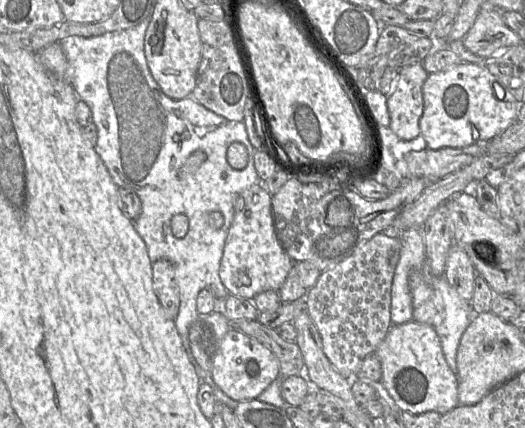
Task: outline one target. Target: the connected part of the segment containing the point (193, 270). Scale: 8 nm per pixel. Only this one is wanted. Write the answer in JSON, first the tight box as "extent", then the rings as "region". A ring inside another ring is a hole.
{"extent":[59,16,265,410],"region":[[[150,16],[146,17],[144,20],[142,20],[138,25],[126,29],[126,30],[121,30],[121,31],[114,31],[114,32],[108,32],[99,36],[93,36],[93,37],[83,37],[83,36],[78,36],[78,35],[73,35],[73,36],[68,36],[62,40],[59,41],[60,45],[62,46],[65,55],[67,57],[68,63],[69,63],[69,82],[71,83],[72,87],[74,88],[75,93],[77,94],[78,98],[83,100],[91,109],[92,112],[92,118],[93,118],[93,123],[97,127],[97,132],[98,132],[98,137],[97,137],[97,142],[94,146],[94,149],[96,153],[99,155],[101,160],[103,161],[105,167],[107,168],[113,182],[117,187],[126,187],[126,188],[131,188],[134,190],[134,192],[137,194],[137,196],[140,199],[142,208],[141,212],[138,215],[138,217],[133,220],[134,228],[139,234],[139,236],[142,238],[144,241],[146,248],[147,248],[147,253],[149,256],[149,259],[151,263],[154,263],[158,259],[167,259],[169,260],[175,268],[175,279],[179,288],[179,297],[180,297],[180,306],[179,306],[179,311],[174,319],[176,328],[178,330],[178,333],[181,337],[183,346],[187,352],[188,357],[191,359],[191,363],[194,365],[197,375],[199,376],[201,383],[207,383],[213,390],[214,396],[216,398],[217,404],[221,405],[227,405],[229,408],[232,410],[235,409],[237,406],[238,402],[234,401],[233,399],[229,398],[227,395],[223,393],[223,391],[214,383],[212,379],[212,372],[210,371],[204,371],[200,366],[196,363],[196,361],[192,358],[190,354],[190,347],[189,347],[189,328],[192,325],[192,323],[199,318],[199,313],[197,312],[196,309],[196,299],[198,296],[198,293],[205,289],[206,287],[211,287],[212,288],[212,296],[213,300],[215,303],[215,311],[219,311],[224,314],[224,305],[225,301],[228,297],[228,292],[225,289],[224,285],[222,284],[220,277],[219,277],[219,267],[221,263],[221,258],[223,255],[223,250],[224,250],[224,245],[225,245],[225,240],[228,234],[228,230],[233,222],[234,218],[234,201],[237,198],[237,196],[246,190],[247,188],[251,187],[252,185],[256,183],[261,183],[265,182],[260,180],[257,171],[254,166],[254,154],[256,153],[257,150],[261,149],[255,149],[247,135],[247,131],[244,125],[243,121],[229,121],[225,119],[224,117],[208,110],[205,108],[203,105],[201,105],[199,102],[197,102],[194,98],[191,96],[188,96],[186,98],[180,99],[180,100],[174,100],[166,96],[161,89],[159,88],[158,84],[154,80],[154,78],[151,75],[151,72],[148,68],[147,61],[145,58],[145,53],[144,53],[144,37],[145,37],[145,32],[147,30],[147,27],[150,23]],[[232,142],[239,142],[242,143],[248,154],[248,162],[245,168],[241,170],[236,170],[233,169],[227,162],[226,158],[226,151],[228,146]],[[194,151],[202,151],[205,154],[205,160],[201,163],[199,168],[191,174],[187,178],[180,178],[179,176],[179,168],[181,165],[185,162],[187,157]],[[211,211],[218,211],[222,214],[223,216],[223,226],[220,229],[214,230],[208,225],[208,215]],[[175,214],[183,214],[187,217],[188,219],[188,231],[187,234],[183,238],[176,238],[173,236],[171,227],[170,227],[170,220],[173,215]]]}

